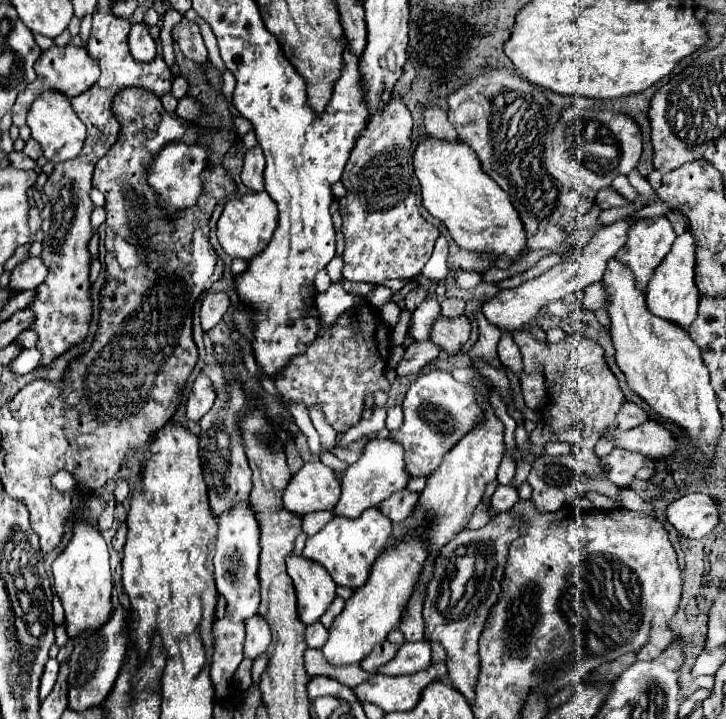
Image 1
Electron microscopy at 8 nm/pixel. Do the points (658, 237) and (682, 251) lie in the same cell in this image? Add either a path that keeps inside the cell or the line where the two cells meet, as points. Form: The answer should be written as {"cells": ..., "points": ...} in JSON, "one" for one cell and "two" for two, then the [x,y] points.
{"cells":"two","points":[[646,289],[649,280],[652,280],[659,264],[665,259],[665,256],[668,256],[669,250],[673,247],[678,236]]}

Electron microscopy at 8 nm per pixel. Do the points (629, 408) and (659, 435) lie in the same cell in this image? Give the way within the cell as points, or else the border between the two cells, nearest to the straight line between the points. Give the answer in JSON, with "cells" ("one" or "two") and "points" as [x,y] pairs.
{"cells":"two","points":[[616,426],[622,431],[629,431],[650,420]]}

